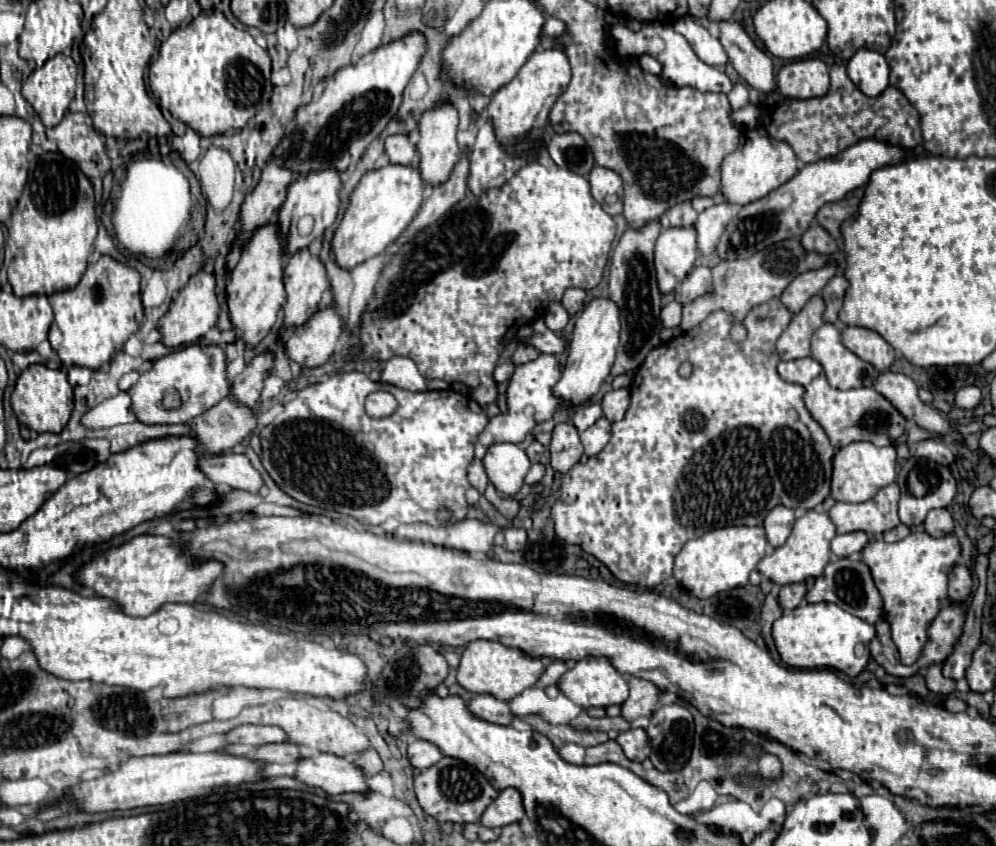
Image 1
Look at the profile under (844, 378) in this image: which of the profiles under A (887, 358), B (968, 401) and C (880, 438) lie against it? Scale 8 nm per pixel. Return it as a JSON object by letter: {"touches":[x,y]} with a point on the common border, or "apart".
{"A":{"touches":[855,353]},"B":"apart","C":{"touches":[843,389]}}

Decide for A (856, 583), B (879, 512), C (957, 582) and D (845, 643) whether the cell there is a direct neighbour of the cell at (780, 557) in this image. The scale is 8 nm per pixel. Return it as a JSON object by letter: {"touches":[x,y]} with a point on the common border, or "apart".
{"A":{"touches":[823,569]},"B":{"touches":[832,522]},"C":"apart","D":"apart"}

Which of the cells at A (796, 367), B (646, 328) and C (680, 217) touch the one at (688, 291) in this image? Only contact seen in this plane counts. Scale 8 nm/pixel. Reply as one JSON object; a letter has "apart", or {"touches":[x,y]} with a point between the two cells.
{"A":"apart","B":"apart","C":"apart"}

